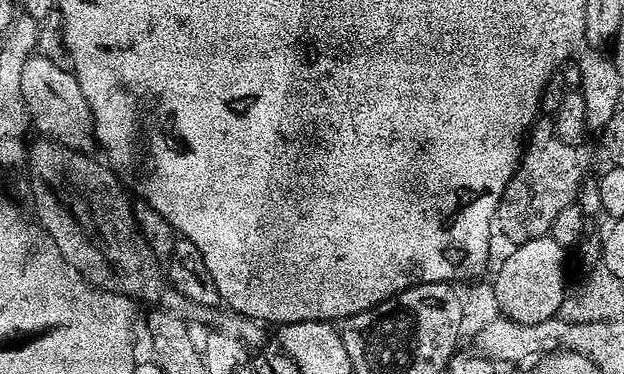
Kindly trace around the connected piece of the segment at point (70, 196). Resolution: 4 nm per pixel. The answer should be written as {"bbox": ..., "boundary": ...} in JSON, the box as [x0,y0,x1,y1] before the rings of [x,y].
{"bbox":[27,137,266,350],"boundary":[[[44,137],[38,138],[34,144],[32,142],[28,148],[27,175],[34,214],[63,257],[98,289],[121,293],[137,303],[146,301],[155,305],[151,307],[160,307],[186,323],[210,325],[207,326],[210,330],[231,335],[250,350],[259,348],[265,341],[266,326],[262,322],[228,307],[192,302],[170,285],[162,266],[161,269],[157,266],[160,265],[158,258],[141,240],[126,186],[108,164],[98,161]]]}

